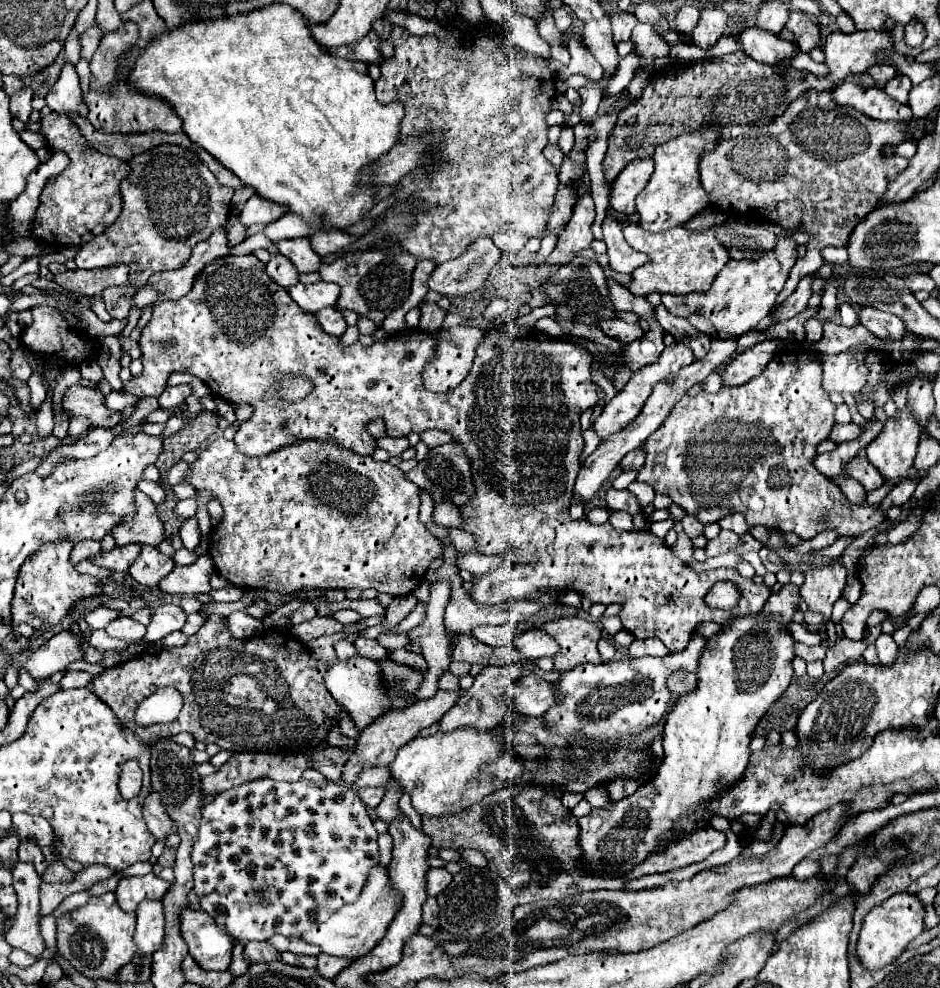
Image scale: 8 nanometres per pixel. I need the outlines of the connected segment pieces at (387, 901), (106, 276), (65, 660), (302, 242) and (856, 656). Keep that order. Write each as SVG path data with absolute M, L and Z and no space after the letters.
M377 867L369 873L367 885L363 887L361 895L355 903L345 905L343 909L339 909L339 913L333 913L327 921L323 921L321 925L303 933L301 939L305 943L317 945L321 949L321 953L325 953L325 955L357 959L357 957L367 955L381 941L393 915L395 915L395 897L391 897L391 893L387 893L387 869Z
M127 265L101 267L101 269L89 269L89 271L75 269L75 271L65 271L61 275L55 275L55 283L87 297L99 295L109 285L125 285L127 281L129 281Z
M61 631L39 649L29 651L23 669L39 681L51 677L57 671L63 671L69 663L79 659L83 659L83 653L79 649L79 635Z
M297 237L297 239L283 239L277 241L275 247L281 255L291 259L291 263L297 267L299 273L311 273L317 271L321 265L321 257L311 249L309 237Z
M849 637L837 639L835 647L827 649L827 657L823 659L825 671L831 673L831 671L835 671L839 665L843 665L843 663L861 661L865 649L867 649L867 643L865 643L865 641L853 641L853 639L849 639Z

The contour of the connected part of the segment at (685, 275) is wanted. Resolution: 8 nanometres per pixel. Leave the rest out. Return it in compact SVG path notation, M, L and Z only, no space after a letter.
M625 223L623 225L625 239L629 245L637 251L643 251L651 257L649 265L643 265L631 273L631 283L629 291L635 295L649 295L651 291L661 291L661 293L671 293L671 295L687 295L687 293L701 293L711 289L711 283L719 275L719 271L731 261L727 247L717 239L715 229L705 229L705 231L687 231L683 225L669 229L667 233L647 237L643 229L635 223Z

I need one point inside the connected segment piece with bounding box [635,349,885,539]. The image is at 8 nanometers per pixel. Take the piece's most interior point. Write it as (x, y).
(769, 477)

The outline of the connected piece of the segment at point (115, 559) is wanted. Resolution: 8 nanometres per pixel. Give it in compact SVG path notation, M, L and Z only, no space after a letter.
M125 545L125 547L115 547L111 551L101 551L99 555L93 555L91 561L109 571L127 571L137 555L139 555L139 545Z

